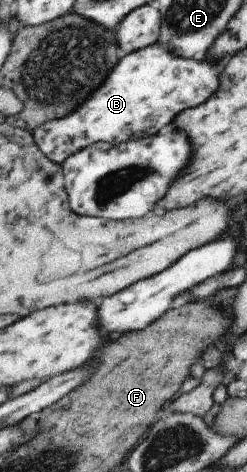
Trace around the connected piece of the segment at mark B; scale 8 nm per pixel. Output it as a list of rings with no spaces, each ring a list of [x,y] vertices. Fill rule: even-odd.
[[[156,43],[147,46],[123,57],[117,66],[111,70],[105,84],[93,94],[93,98],[89,98],[89,102],[79,106],[79,110],[71,112],[69,116],[63,116],[63,118],[54,119],[43,124],[43,126],[39,126],[37,130],[33,131],[32,136],[41,151],[52,162],[63,165],[69,156],[73,156],[79,150],[93,144],[107,142],[108,144],[119,145],[123,142],[131,142],[131,140],[149,136],[149,134],[156,134],[169,126],[171,120],[175,120],[185,110],[191,110],[205,104],[209,98],[213,98],[213,94],[217,94],[217,90],[219,90],[217,84],[219,84],[219,78],[221,78],[221,72],[223,72],[225,65],[224,60],[213,62],[206,57],[199,60],[199,58],[179,56],[163,44]]]

